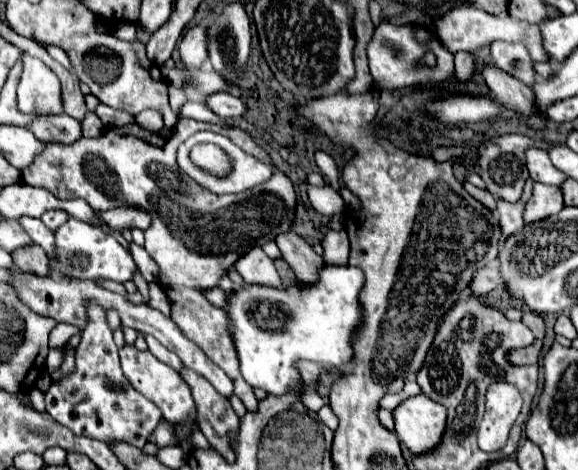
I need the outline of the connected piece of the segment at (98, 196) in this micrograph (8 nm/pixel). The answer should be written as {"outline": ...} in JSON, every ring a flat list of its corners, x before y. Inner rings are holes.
{"outline":[[180,117,172,137,152,133,138,123,128,123,124,127,108,127,106,133,96,139,82,137,72,145,44,143,44,153,40,153,28,169,22,169,22,181,32,187,44,187,58,199,80,197,98,213,114,209,114,205,144,207,154,217,152,227,144,231,144,247,160,269,160,285,170,299,172,321,232,379,234,395,240,397,246,409,256,411,258,399,254,389,240,375,236,349,228,333,228,317,222,309,210,305,200,291,214,287,228,267,234,265,240,253,246,253,250,247,264,245,280,231,290,229,296,193,294,187,290,187,290,179,276,167,268,151,262,149,246,131,236,127,230,131,222,129,222,133,232,141,238,141,240,149,246,149,252,157,272,165,272,179,264,183,264,189,246,195,216,195,194,185,188,175,178,171,176,149,184,139,200,129,212,131,214,125],[214,239,218,241,216,249,220,255,214,253]]}

